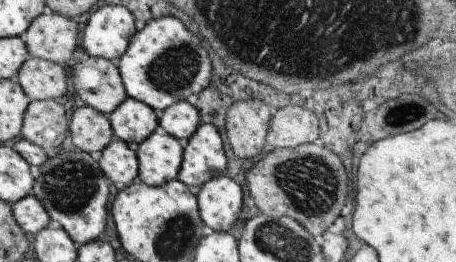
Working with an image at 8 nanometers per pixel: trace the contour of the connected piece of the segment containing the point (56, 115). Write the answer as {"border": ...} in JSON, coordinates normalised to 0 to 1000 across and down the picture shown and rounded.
{"border":[[[121,382],[68,389],[53,439],[44,515],[105,580],[134,569],[151,492],[151,424],[154,412]]]}

